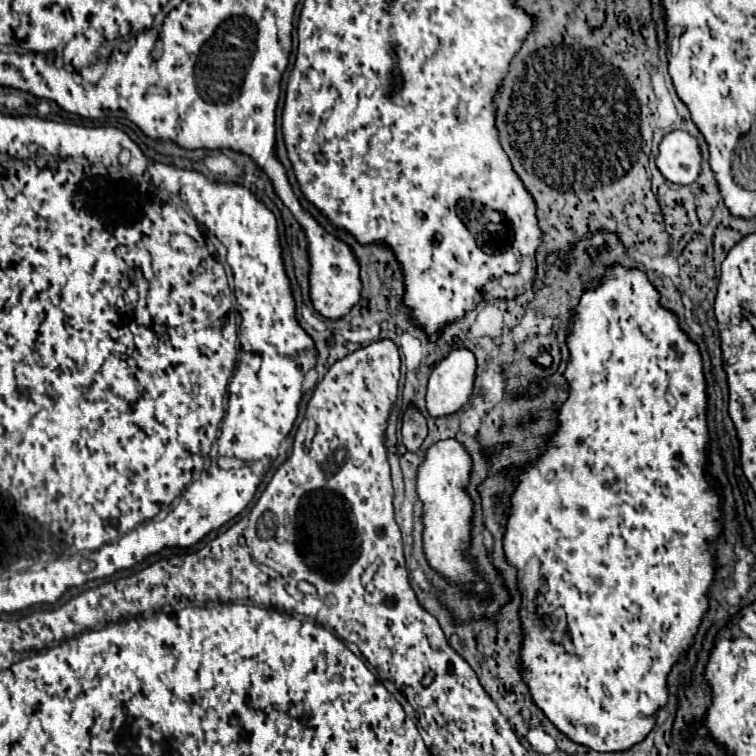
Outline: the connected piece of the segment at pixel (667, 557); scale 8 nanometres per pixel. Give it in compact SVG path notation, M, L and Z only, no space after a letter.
M612 266L604 272L604 284L600 284L596 290L592 292L584 292L582 298L580 298L580 304L576 308L576 316L574 316L574 322L572 322L572 328L570 328L570 336L568 336L568 348L570 348L570 362L568 362L568 368L566 368L566 378L570 382L570 388L572 388L572 394L568 398L568 402L562 406L560 414L558 414L558 432L552 436L552 444L548 446L548 452L532 466L528 466L524 470L524 474L518 476L518 486L516 486L516 492L512 494L510 498L510 510L506 512L508 516L508 526L506 526L506 538L504 538L504 552L506 552L506 558L510 564L514 564L516 568L526 568L526 564L532 560L532 558L538 558L542 562L542 574L546 576L544 584L542 584L542 592L538 594L538 614L540 616L546 616L550 614L552 610L556 610L558 606L564 606L566 610L566 618L568 618L568 628L572 632L572 640L574 640L574 654L568 654L568 652L562 652L562 654L552 654L552 650L548 652L542 652L534 658L534 654L524 654L524 664L522 664L522 676L524 676L524 682L526 686L530 688L530 696L532 700L536 702L536 706L552 720L552 724L564 732L570 740L578 742L578 744L584 744L592 750L598 750L598 752L622 752L622 750L628 750L632 748L634 744L642 742L646 738L646 734L654 728L654 722L656 722L656 710L662 708L668 700L668 694L666 694L666 676L668 672L672 670L674 662L686 652L686 648L694 642L694 634L702 622L702 616L704 612L708 610L708 588L714 580L714 556L710 552L710 540L714 540L718 534L720 534L720 502L722 502L722 492L720 492L720 486L716 480L712 480L710 476L704 474L704 466L706 466L706 454L708 454L708 428L706 428L706 380L704 380L704 372L702 372L702 358L700 358L700 352L698 352L698 346L692 344L688 340L688 336L680 330L678 326L678 320L676 320L676 314L662 308L660 306L660 294L658 290L648 282L646 274L642 270L628 270L628 268L622 268L622 266Z

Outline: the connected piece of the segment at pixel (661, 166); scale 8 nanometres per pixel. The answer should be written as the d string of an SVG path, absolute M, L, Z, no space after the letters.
M674 130L664 136L656 156L656 166L666 180L674 184L692 184L700 174L700 162L700 146L692 134Z

